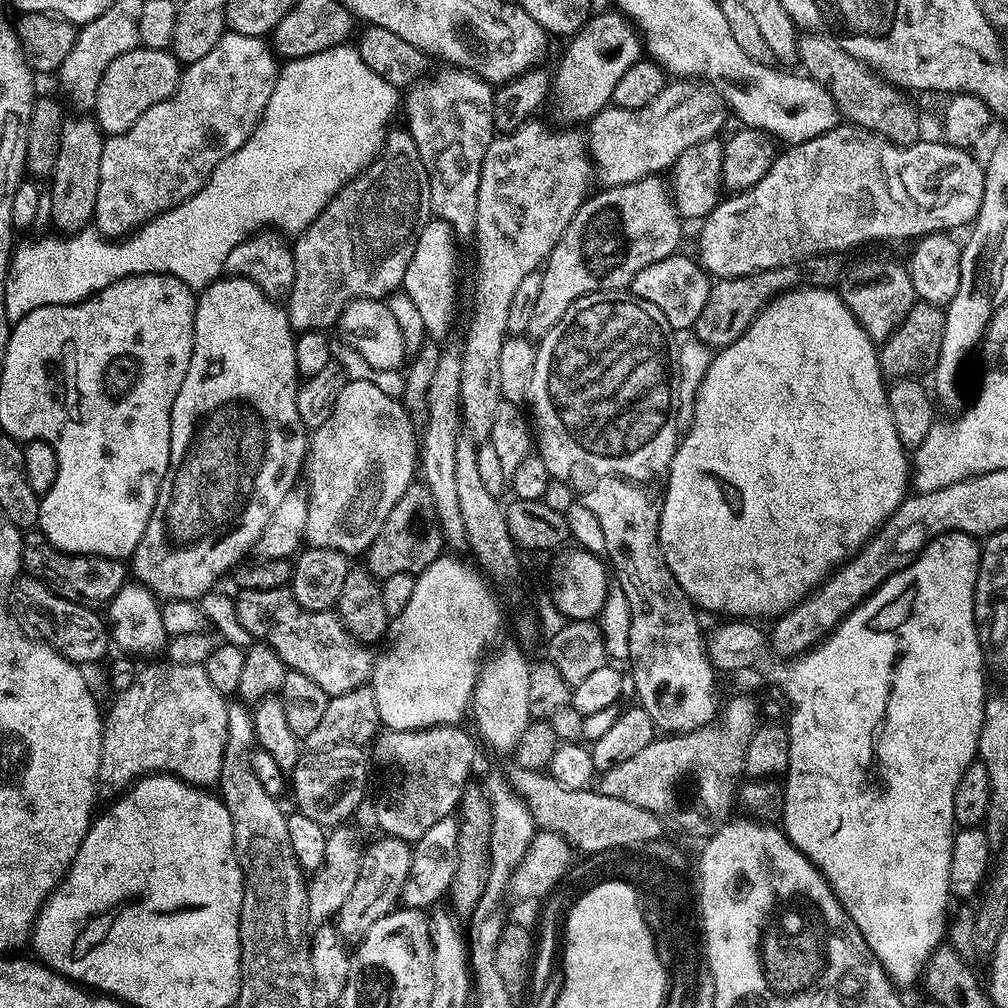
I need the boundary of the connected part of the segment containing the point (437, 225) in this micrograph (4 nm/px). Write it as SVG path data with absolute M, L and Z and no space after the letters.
M439 218L429 220L428 225L420 231L420 236L416 239L414 252L409 265L406 266L404 275L402 291L422 313L424 331L433 338L442 338L442 335L448 330L448 314L452 310L452 294L454 292L452 243L454 243L452 227Z

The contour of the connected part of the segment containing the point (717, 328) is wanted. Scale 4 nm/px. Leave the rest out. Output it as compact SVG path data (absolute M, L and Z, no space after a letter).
M787 264L785 268L762 270L749 276L729 280L717 279L709 287L706 306L702 306L702 314L698 314L694 325L694 333L696 332L697 338L701 340L697 341L712 350L733 344L752 324L752 319L764 309L768 301L801 283L800 270L797 265Z

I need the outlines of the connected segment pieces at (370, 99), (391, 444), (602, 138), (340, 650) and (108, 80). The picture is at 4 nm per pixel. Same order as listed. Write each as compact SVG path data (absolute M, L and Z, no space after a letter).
M339 44L336 48L322 50L318 54L310 54L306 58L287 61L279 69L276 85L274 86L274 94L270 94L270 102L266 106L266 110L262 114L258 126L250 134L248 141L234 154L230 154L230 158L222 161L212 171L210 178L202 186L202 190L194 193L189 200L182 202L177 208L171 208L169 212L163 212L161 216L155 216L153 220L148 221L147 224L140 225L139 228L135 229L131 234L124 236L121 240L105 238L95 230L83 230L71 234L44 234L39 237L41 240L32 240L29 244L17 243L8 261L8 277L2 286L2 292L4 292L3 315L7 316L9 321L15 322L21 320L26 314L30 314L30 310L41 308L42 306L78 304L80 301L87 300L88 297L96 295L97 292L102 291L103 288L110 286L114 282L125 280L128 276L145 276L151 272L178 278L184 285L193 290L207 288L209 284L221 279L226 258L230 258L230 250L234 250L234 246L238 246L238 242L242 242L246 237L267 229L269 226L284 234L289 234L288 232L299 234L307 230L314 222L314 218L318 218L318 214L322 214L322 210L338 194L338 190L342 190L356 175L363 172L380 155L380 148L384 145L386 129L389 127L388 119L395 112L397 115L397 85L378 78L378 74L374 74L374 70L370 70L370 66L366 66L366 62L362 62L359 51L355 47L348 44Z
M349 380L334 410L322 426L314 429L310 436L306 457L306 486L310 513L311 547L326 547L343 552L348 558L355 552L367 553L374 542L382 522L394 510L394 502L406 494L418 472L418 428L399 399L382 394L374 382Z
M676 78L664 85L662 94L654 98L646 106L638 110L626 110L625 108L607 107L602 109L598 115L593 116L588 129L588 149L594 157L595 167L598 169L598 176L605 181L605 185L629 184L635 180L641 180L647 176L655 176L671 169L682 153L690 150L698 142L706 142L719 137L720 127L724 119L729 119L730 112L720 95L720 89L715 83L705 82L700 78Z
M291 587L274 590L243 590L235 597L238 620L253 641L264 641L277 652L288 670L306 674L326 690L329 698L350 694L372 679L374 652L356 639L335 611L304 609L295 600Z
M137 46L126 54L118 54L118 58L106 66L106 74L102 74L102 82L98 86L94 119L100 131L109 137L130 130L130 126L150 110L150 106L158 106L158 102L175 94L180 85L181 71L180 61L163 48Z

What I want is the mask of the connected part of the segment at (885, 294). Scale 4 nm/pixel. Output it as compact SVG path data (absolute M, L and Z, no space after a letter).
M860 256L848 269L843 269L838 280L838 291L842 302L854 314L854 318L866 330L866 334L874 342L883 342L898 330L898 326L906 318L918 302L914 282L910 282L910 274L903 263L887 260L884 256Z

